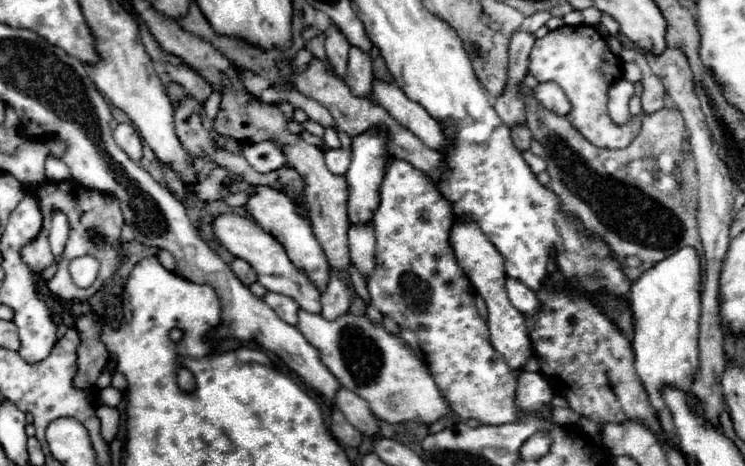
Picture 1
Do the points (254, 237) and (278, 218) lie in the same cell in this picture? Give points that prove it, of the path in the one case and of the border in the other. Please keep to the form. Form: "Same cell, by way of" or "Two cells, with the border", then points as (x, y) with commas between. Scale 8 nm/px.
Two cells, with the border (247, 215), (265, 232), (272, 234), (283, 245), (293, 266), (296, 266), (297, 270), (305, 274), (313, 283), (313, 286), (317, 287), (317, 290)

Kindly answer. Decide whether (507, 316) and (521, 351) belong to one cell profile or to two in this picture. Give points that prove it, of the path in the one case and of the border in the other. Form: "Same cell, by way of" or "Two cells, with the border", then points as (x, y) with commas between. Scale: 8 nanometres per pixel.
Same cell, by way of (512, 334), (525, 346)

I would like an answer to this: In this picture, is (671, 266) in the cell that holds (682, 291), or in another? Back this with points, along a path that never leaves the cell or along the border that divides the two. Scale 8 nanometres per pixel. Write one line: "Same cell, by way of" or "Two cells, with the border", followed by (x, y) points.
Same cell, by way of (679, 279)

